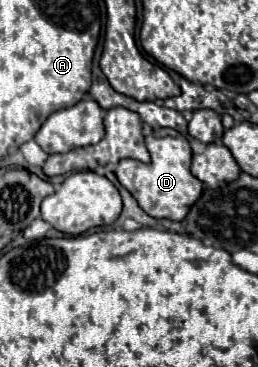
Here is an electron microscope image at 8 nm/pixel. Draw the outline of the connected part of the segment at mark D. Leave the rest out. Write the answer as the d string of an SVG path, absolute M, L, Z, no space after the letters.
M156 128L150 136L146 136L146 148L150 152L150 164L142 164L138 160L120 160L120 174L116 168L116 178L136 198L146 214L154 218L184 220L204 190L204 184L190 172L192 150L188 140L174 128Z

